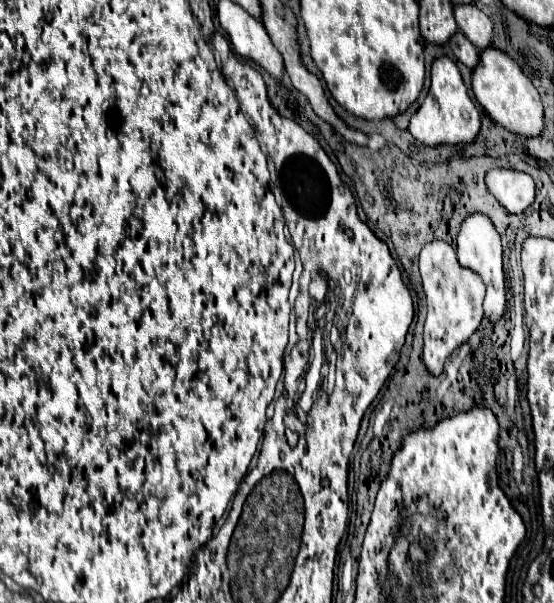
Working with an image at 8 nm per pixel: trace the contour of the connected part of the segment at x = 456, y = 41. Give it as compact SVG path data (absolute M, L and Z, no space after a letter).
M455 33L451 39L449 39L449 47L453 49L455 57L467 65L469 69L473 69L479 61L479 49L463 35L463 33Z

